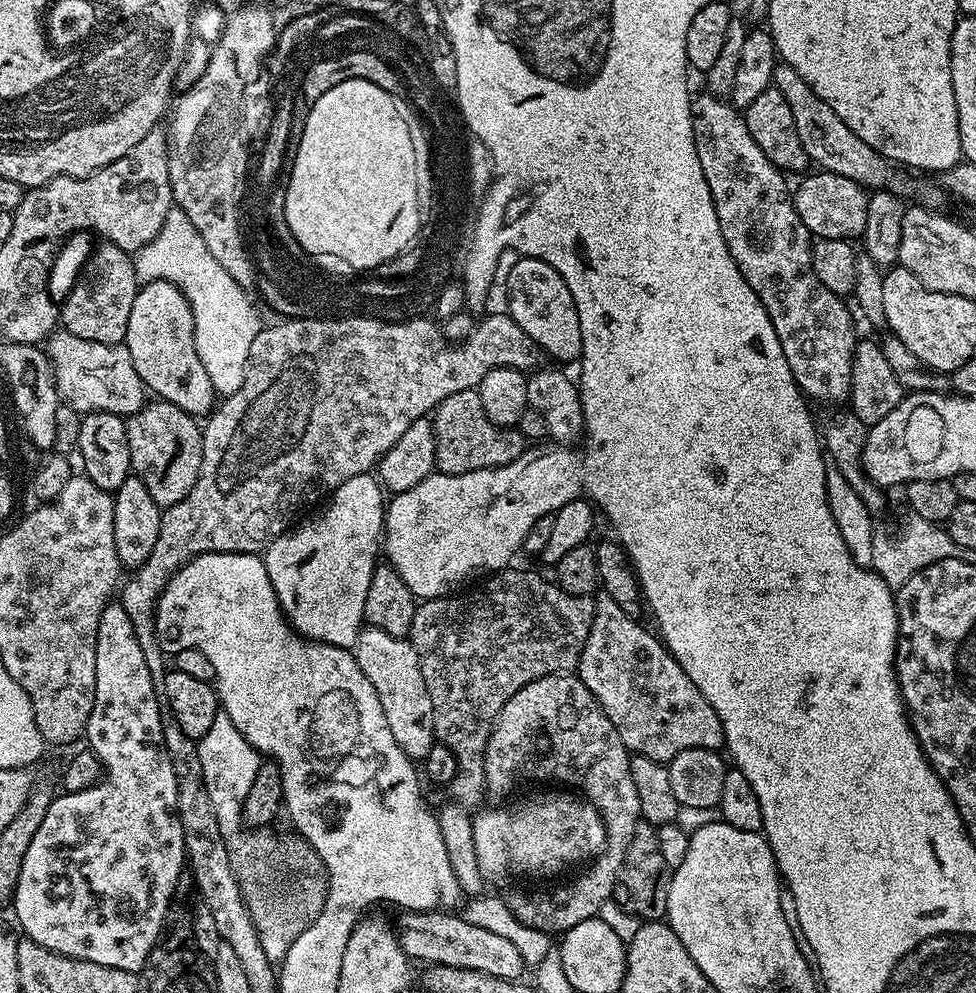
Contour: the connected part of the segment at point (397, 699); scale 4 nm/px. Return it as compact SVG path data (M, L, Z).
M364 626L356 639L354 655L362 674L370 678L370 686L374 686L378 702L382 702L382 714L386 714L386 726L390 726L394 742L398 742L398 746L408 755L409 760L423 761L424 756L430 754L437 739L438 721L432 714L430 694L426 690L420 659L411 639L391 636L386 634L386 630Z

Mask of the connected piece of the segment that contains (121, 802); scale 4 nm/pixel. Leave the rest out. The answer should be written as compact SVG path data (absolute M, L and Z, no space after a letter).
M109 602L102 610L102 618L98 618L96 631L96 689L94 690L94 710L90 710L90 718L86 729L87 747L100 760L102 778L89 789L80 793L60 794L55 797L46 810L46 818L42 818L42 826L38 826L38 834L34 834L34 842L30 842L30 850L26 850L26 858L22 858L22 874L18 874L18 886L14 897L16 904L16 920L20 923L23 935L27 939L38 942L46 950L54 950L63 956L75 960L89 960L98 966L106 966L114 970L126 970L139 973L148 956L155 950L166 927L168 903L176 892L176 883L180 880L180 871L185 871L184 835L182 822L176 812L178 806L178 782L174 778L174 766L168 757L168 751L162 738L162 718L160 717L161 697L154 690L154 682L150 678L150 666L146 666L146 658L142 658L142 646L138 646L138 638L134 634L134 626L130 626L130 618L126 610L118 602Z

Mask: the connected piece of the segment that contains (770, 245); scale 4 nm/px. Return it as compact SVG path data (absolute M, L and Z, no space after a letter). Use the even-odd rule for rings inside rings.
M703 94L704 96L696 96L692 101L692 129L694 130L694 142L698 150L698 162L702 162L702 174L706 178L706 182L710 186L710 194L714 202L714 210L718 214L718 226L722 226L722 238L726 242L726 246L730 250L730 258L734 258L734 262L738 266L738 270L742 274L742 278L746 278L746 282L750 286L750 290L754 290L754 294L762 302L764 313L770 318L770 322L774 326L774 334L778 334L778 342L782 342L782 354L786 354L786 362L790 362L790 370L796 379L796 385L800 387L800 391L804 393L809 401L821 400L824 404L840 404L848 400L850 394L850 374L852 373L852 359L854 358L854 350L858 343L858 335L856 336L856 324L852 321L853 309L847 308L845 297L834 294L830 290L826 290L826 286L822 286L822 282L818 282L818 278L812 269L812 246L814 237L809 232L808 227L800 223L796 206L794 203L793 193L790 191L790 184L786 181L785 173L779 168L775 168L770 162L770 158L766 158L766 154L762 154L762 150L758 146L758 142L754 142L754 138L750 134L750 130L746 126L743 115L727 99L711 94Z

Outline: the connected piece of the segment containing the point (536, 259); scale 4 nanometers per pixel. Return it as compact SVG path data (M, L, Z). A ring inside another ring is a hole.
M539 256L521 258L514 270L510 270L506 291L507 315L539 346L541 353L548 355L549 352L556 360L579 361L582 326L578 322L578 310L566 282L552 264L547 264Z

